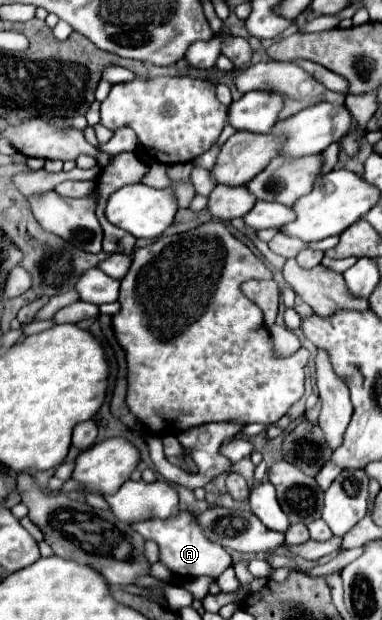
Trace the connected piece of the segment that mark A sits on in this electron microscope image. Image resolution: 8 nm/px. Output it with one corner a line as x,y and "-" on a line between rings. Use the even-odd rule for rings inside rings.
178,511
176,515
168,519
150,519
150,521
140,521
132,525
134,531
138,531
146,541
152,539
160,547
160,561
172,569
174,575
178,577
212,577
218,579
230,565
232,559
226,553
224,547
208,541
196,521
196,517
188,511

